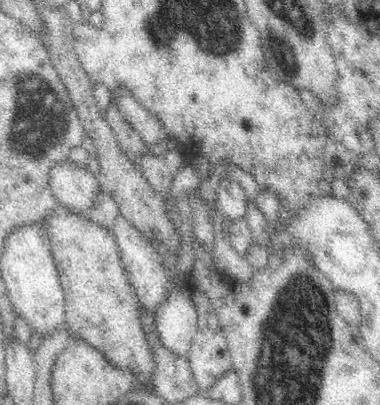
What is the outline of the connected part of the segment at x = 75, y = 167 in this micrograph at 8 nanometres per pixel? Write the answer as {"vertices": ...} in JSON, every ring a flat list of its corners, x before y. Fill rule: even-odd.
{"vertices":[[71,159,55,164,55,169,51,168,50,171,50,194,57,204,77,213,87,213,101,190,100,176,95,176,87,165]]}

